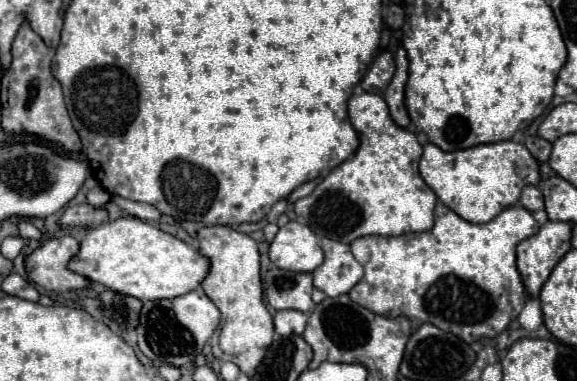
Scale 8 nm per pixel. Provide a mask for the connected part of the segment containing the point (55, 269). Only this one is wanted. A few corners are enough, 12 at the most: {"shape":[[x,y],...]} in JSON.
{"shape":[[69,234],[47,240],[25,260],[37,286],[85,290],[91,282],[67,268],[79,252]]}

